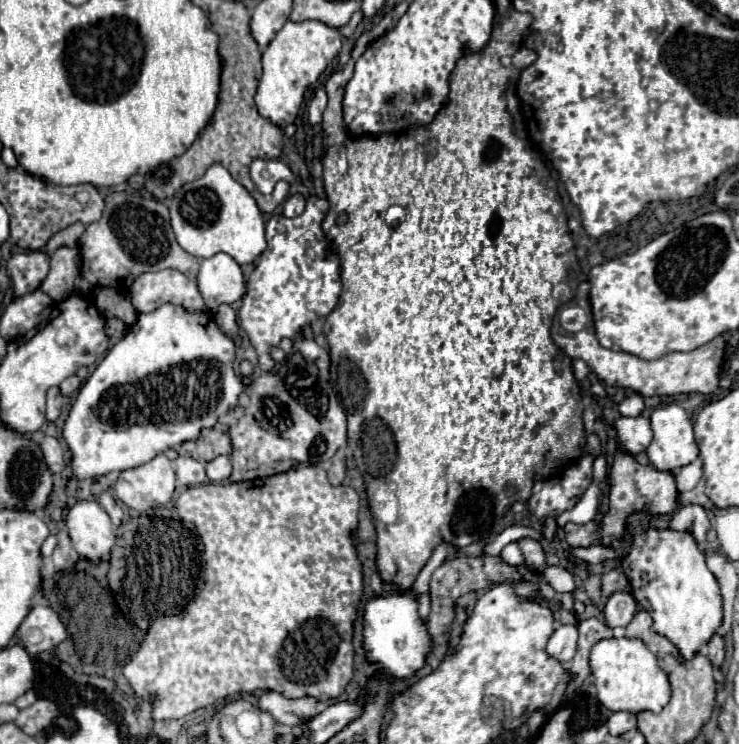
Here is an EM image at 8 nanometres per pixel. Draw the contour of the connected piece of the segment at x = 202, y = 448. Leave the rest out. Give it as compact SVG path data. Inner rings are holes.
M215 428L211 430L203 430L201 436L193 442L183 442L177 452L179 456L191 456L199 462L209 462L211 458L219 456L219 454L225 454L229 456L231 454L231 438Z

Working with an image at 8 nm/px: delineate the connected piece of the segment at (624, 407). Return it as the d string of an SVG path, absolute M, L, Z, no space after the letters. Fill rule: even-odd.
M629 394L629 398L619 404L621 416L641 416L643 410L645 410L645 404L639 394Z

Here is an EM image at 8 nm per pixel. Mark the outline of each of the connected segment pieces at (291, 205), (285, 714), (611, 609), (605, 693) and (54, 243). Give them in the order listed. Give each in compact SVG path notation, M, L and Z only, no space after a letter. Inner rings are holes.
M291 194L291 196L287 196L287 200L285 200L285 204L283 204L283 214L285 214L285 212L295 212L295 214L299 216L303 210L305 210L305 198L303 198L301 194Z
M267 692L259 698L259 708L275 716L279 724L297 726L309 722L317 716L317 700L311 696L305 698L285 698L279 692Z
M615 592L607 604L605 604L605 622L615 628L615 626L627 626L637 612L637 604L629 592Z
M611 638L597 642L591 650L591 674L595 678L599 702L613 712L617 710L627 710L631 714L639 714L643 710L661 712L661 708L671 698L667 674L659 668L657 658L647 650L647 646L641 640Z
M71 224L69 228L63 228L61 232L57 232L57 236L51 236L51 240L49 240L49 244L47 244L47 252L55 252L55 250L61 248L61 246L75 248L79 236L83 234L83 230L85 230L83 224Z

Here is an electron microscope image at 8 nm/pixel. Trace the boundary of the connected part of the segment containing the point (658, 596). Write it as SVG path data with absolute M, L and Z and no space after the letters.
M645 530L635 536L633 548L623 562L623 570L631 582L631 594L639 602L639 606L651 612L653 632L671 640L685 660L693 658L717 632L723 622L723 598L719 590L719 582L713 572L705 564L705 554L697 548L697 542L689 532L673 532L673 530Z

